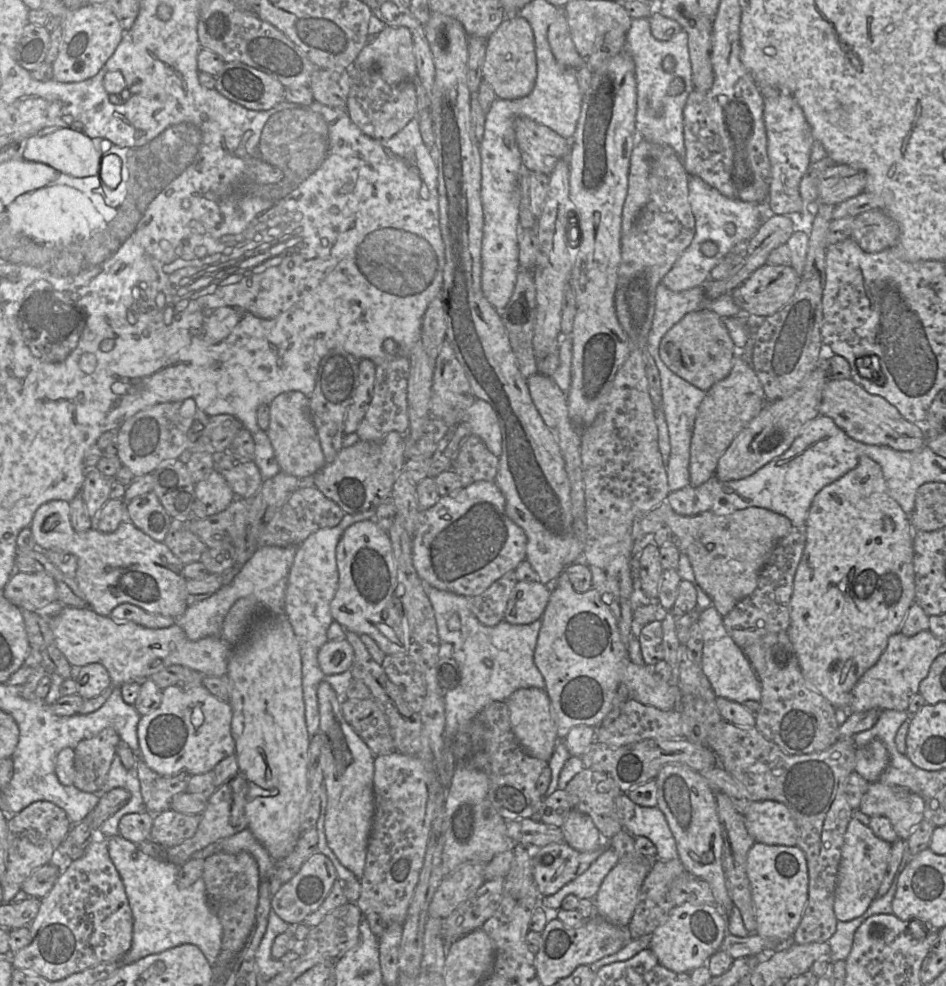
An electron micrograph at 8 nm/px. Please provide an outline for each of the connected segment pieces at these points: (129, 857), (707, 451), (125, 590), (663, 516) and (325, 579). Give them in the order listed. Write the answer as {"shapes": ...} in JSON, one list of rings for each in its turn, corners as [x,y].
{"shapes":[[[[119,834],[107,838],[106,843],[123,881],[134,919],[132,946],[122,957],[121,966],[182,944],[194,944],[213,967],[220,953],[223,928],[209,905],[203,879],[199,878],[187,888],[179,888],[180,866],[144,853],[138,844]]],[[[736,353],[730,373],[706,392],[699,405],[690,447],[691,486],[700,486],[714,476],[720,457],[734,438],[760,413],[765,402],[763,387],[749,361]]],[[[51,500],[37,509],[29,528],[40,550],[61,550],[77,557],[75,579],[78,588],[90,609],[97,614],[110,616],[111,611],[123,603],[175,619],[186,611],[185,564],[163,542],[152,539],[131,521],[122,521],[111,533],[103,533],[94,528],[78,532],[71,525],[69,502]]],[[[664,501],[635,522],[633,540],[641,539],[648,533],[654,534],[658,530],[670,531],[680,553],[688,557],[697,584],[710,598],[712,606],[724,617],[740,600],[749,596],[756,589],[759,573],[773,548],[792,528],[792,523],[787,517],[764,508],[749,507],[727,515],[704,512],[695,516],[683,516],[677,514],[670,504]]],[[[374,510],[348,514],[341,522],[331,528],[322,528],[310,534],[298,547],[291,566],[286,586],[284,614],[287,616],[298,640],[302,661],[302,688],[305,704],[305,721],[308,733],[313,736],[319,732],[320,716],[318,710],[317,688],[322,681],[328,682],[335,691],[340,702],[345,699],[347,688],[351,682],[351,671],[336,675],[326,675],[318,662],[321,647],[328,642],[327,631],[333,622],[330,603],[338,586],[338,569],[336,547],[344,531],[352,524],[374,520]]]]}

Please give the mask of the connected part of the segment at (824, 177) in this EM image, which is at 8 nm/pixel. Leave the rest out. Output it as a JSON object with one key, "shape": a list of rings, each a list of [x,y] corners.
{"shape":[[[834,165],[819,176],[818,203],[838,205],[863,193],[867,176],[849,165]]]}

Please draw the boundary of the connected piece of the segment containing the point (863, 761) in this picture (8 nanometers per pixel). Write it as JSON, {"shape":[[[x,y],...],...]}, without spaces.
{"shape":[[[874,739],[868,745],[856,748],[854,772],[869,784],[878,782],[888,765],[889,753],[880,740]]]}

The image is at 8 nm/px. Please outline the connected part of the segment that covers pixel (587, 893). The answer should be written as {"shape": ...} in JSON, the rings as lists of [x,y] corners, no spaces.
{"shape":[[[609,846],[583,874],[563,886],[555,894],[542,897],[541,905],[559,910],[563,899],[568,895],[575,895],[580,900],[593,900],[604,878],[618,862],[620,862],[619,855]]]}

